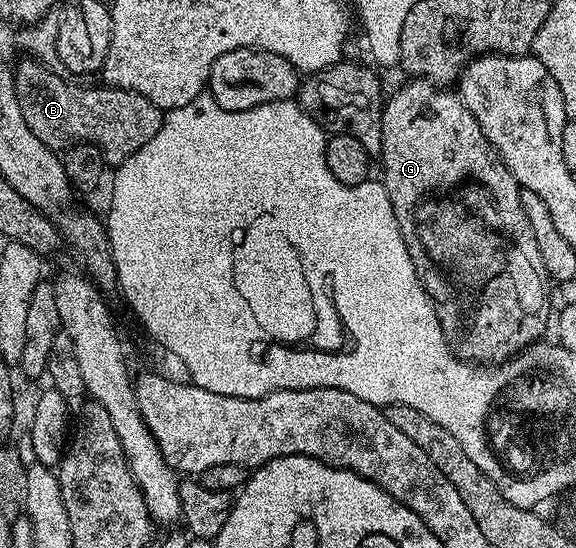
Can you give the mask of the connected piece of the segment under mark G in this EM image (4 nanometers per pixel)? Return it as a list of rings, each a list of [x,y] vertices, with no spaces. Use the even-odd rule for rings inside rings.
[[[419,78],[408,83],[412,84],[402,85],[389,100],[387,97],[382,104],[380,156],[382,161],[384,160],[383,186],[394,206],[394,218],[398,218],[398,226],[406,242],[406,250],[410,254],[412,265],[416,268],[416,277],[420,280],[425,294],[432,300],[432,305],[441,308],[440,317],[444,321],[449,339],[464,356],[475,356],[477,359],[501,357],[503,353],[516,348],[519,344],[524,344],[529,337],[536,335],[537,328],[540,328],[540,314],[546,309],[546,285],[544,286],[546,273],[542,266],[542,258],[538,254],[538,242],[534,242],[534,230],[530,230],[530,222],[526,222],[526,214],[522,210],[521,187],[510,174],[510,170],[500,161],[500,155],[492,149],[492,143],[486,138],[486,134],[482,134],[482,126],[478,126],[474,114],[470,114],[470,110],[455,91]]]

